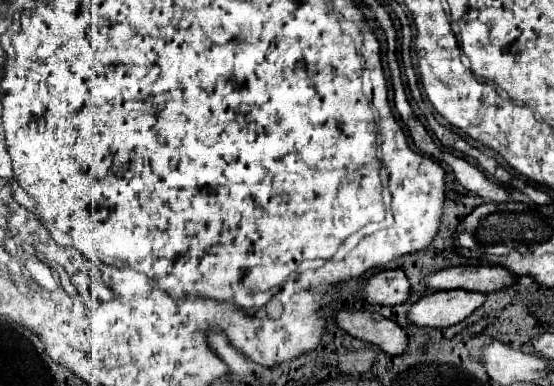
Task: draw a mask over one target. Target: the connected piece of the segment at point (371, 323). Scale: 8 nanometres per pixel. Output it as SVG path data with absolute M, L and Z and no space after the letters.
M338 310L334 322L350 336L382 348L386 354L402 354L406 348L406 332L392 320L374 312Z

